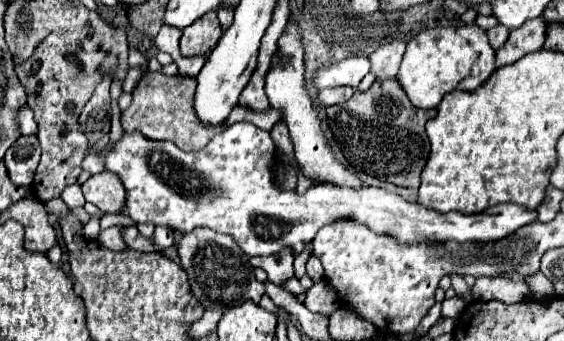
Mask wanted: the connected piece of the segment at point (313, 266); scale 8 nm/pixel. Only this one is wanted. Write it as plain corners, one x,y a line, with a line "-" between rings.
311,255
306,263
306,274
312,279
314,283
318,283
324,278
323,266
314,255

